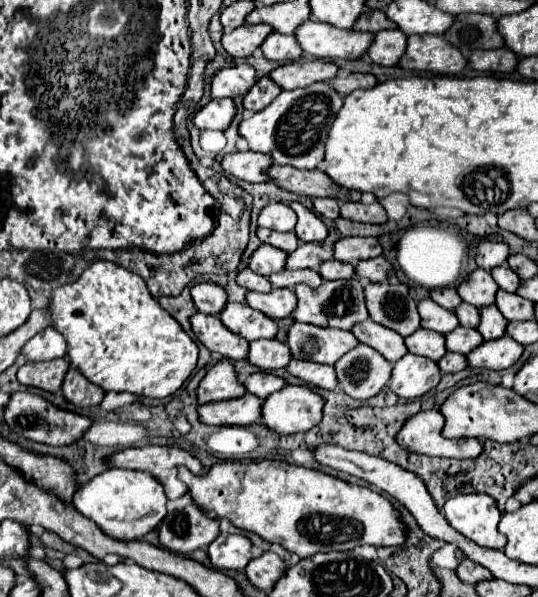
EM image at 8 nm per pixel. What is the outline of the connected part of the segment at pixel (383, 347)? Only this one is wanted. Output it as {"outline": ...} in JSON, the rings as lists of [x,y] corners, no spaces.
{"outline":[[[371,319],[355,325],[351,333],[359,339],[359,343],[373,347],[391,363],[399,361],[407,353],[407,349],[403,349],[403,339],[397,333],[391,333],[391,329],[375,325]]]}

